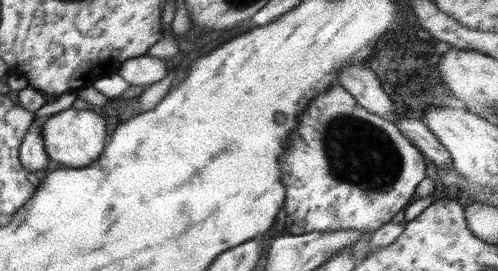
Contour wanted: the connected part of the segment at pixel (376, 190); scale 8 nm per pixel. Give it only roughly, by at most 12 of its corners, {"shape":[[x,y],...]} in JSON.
{"shape":[[339,83],[278,159],[285,233],[374,231],[423,154]]}

